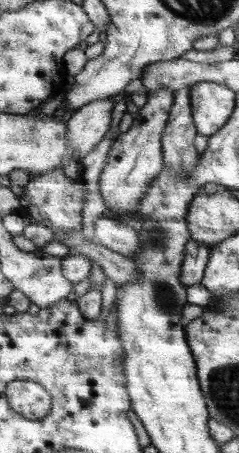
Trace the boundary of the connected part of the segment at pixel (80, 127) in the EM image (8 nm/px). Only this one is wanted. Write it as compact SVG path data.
M110 97L96 101L76 111L67 121L67 139L79 163L109 134L114 105Z

